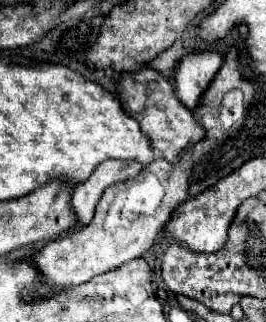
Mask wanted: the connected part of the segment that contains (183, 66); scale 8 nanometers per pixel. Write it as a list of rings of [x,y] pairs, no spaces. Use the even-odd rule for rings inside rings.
[[[194,50],[186,54],[176,64],[172,74],[172,84],[176,86],[178,100],[188,108],[194,108],[220,66],[222,54],[218,50]]]

